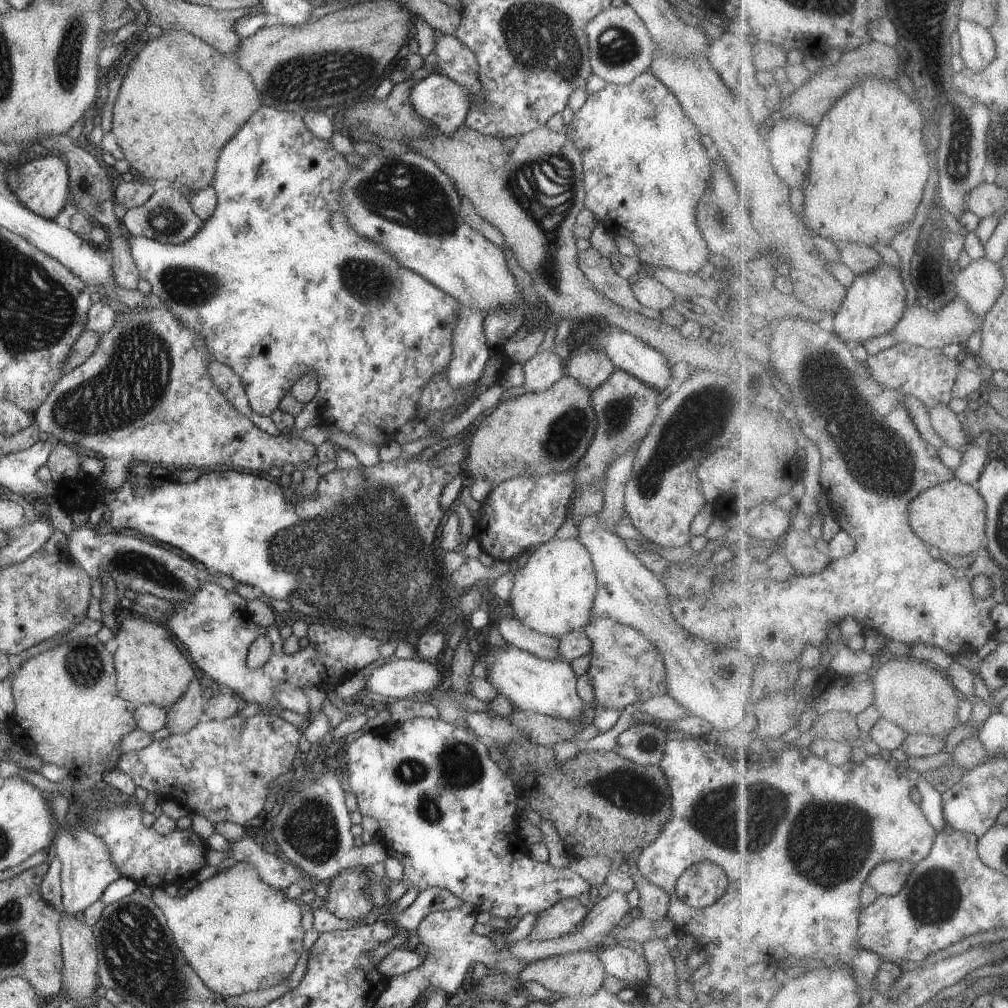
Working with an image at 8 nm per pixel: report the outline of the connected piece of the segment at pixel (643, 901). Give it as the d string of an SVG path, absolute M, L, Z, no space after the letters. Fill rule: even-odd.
M640 875L634 876L633 879L637 887L636 892L639 893L636 914L649 921L666 918L670 902L668 894Z

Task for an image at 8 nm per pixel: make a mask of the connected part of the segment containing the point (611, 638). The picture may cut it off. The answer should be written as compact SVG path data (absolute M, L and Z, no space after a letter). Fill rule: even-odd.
M612 619L590 621L583 631L591 640L586 675L598 705L622 711L630 704L667 693L666 669L657 648L641 632Z

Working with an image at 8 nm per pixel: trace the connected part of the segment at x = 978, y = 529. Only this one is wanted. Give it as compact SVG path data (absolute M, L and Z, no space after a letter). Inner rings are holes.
M958 477L929 488L914 500L911 506L911 523L928 545L937 546L942 552L962 557L974 553L980 556L988 551L988 541L984 539L988 538L989 523L985 496Z

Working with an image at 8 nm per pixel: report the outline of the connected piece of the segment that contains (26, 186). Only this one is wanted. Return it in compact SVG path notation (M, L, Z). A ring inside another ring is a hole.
M56 155L35 157L20 163L15 160L7 166L7 181L17 199L32 212L47 219L54 219L70 202L67 164Z

